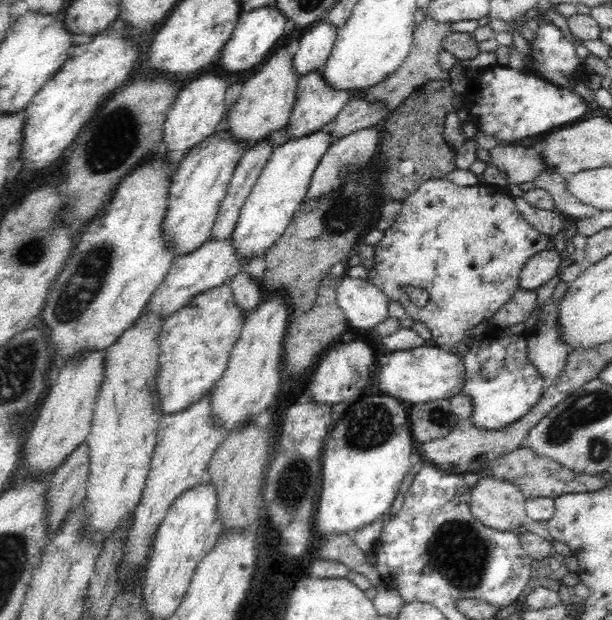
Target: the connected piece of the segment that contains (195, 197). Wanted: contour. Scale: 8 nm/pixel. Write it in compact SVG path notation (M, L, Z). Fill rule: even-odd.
M214 132L194 147L191 147L185 153L185 159L180 161L178 171L171 177L171 186L168 191L168 211L162 223L162 236L166 240L166 246L170 248L170 252L177 255L186 255L196 251L208 238L214 223L216 223L216 215L222 205L222 199L226 197L230 180L243 156L244 146L230 134L230 132Z

